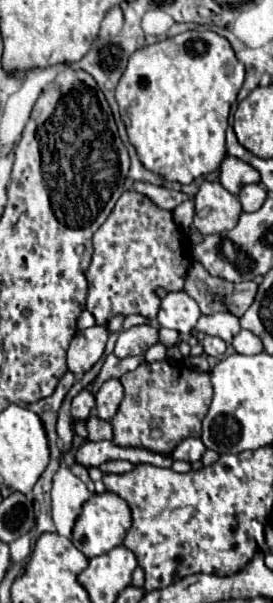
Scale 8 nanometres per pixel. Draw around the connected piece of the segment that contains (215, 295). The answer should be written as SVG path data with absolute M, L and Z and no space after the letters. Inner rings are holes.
M193 263L185 281L185 291L197 301L203 315L229 311L235 317L243 317L255 299L257 283L227 283L219 277L211 277L201 263Z

